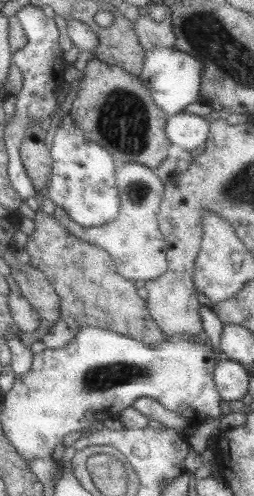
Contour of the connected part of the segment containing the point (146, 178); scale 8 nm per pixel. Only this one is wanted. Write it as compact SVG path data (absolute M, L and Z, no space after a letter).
M138 162L118 164L113 178L120 206L117 217L112 222L97 227L81 227L73 223L59 206L56 206L52 217L81 241L105 250L123 278L142 284L163 274L168 266L166 260L168 246L157 225L164 184L159 181L154 171Z

